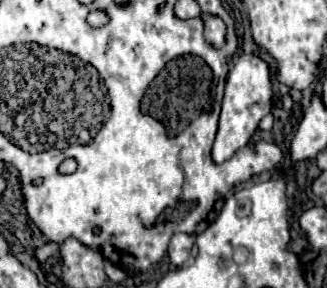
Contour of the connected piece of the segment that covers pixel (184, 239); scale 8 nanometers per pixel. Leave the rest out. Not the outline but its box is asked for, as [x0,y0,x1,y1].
[169,233,195,267]

